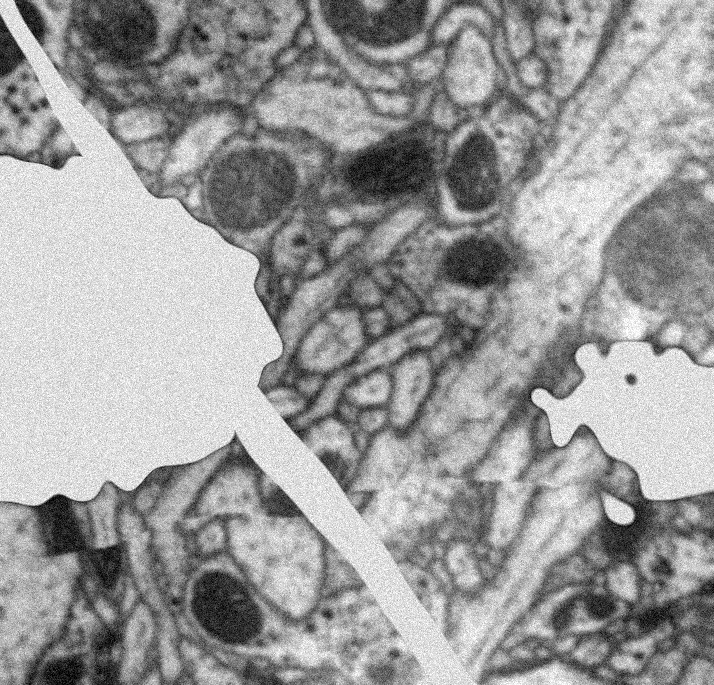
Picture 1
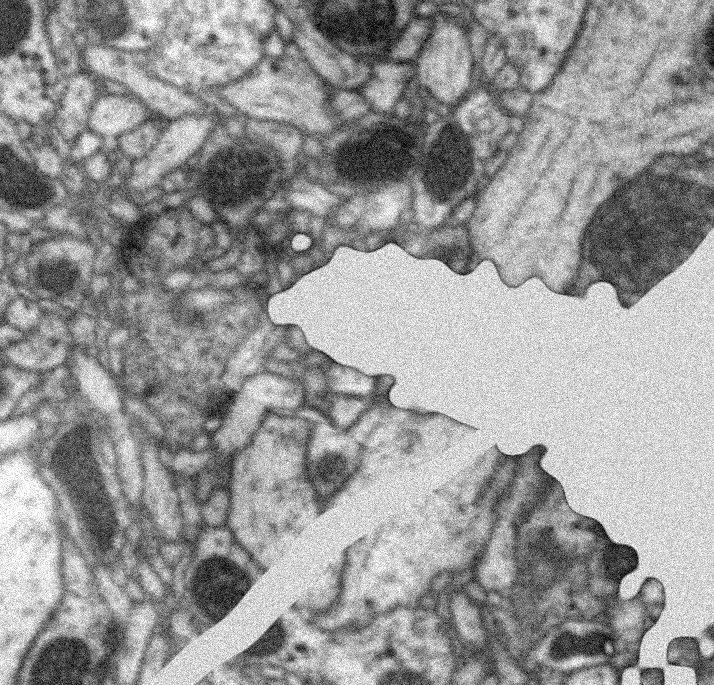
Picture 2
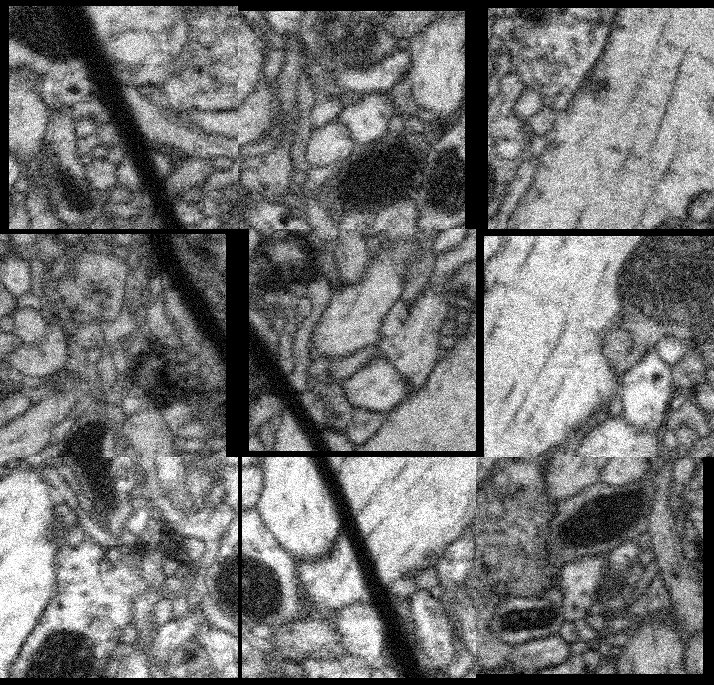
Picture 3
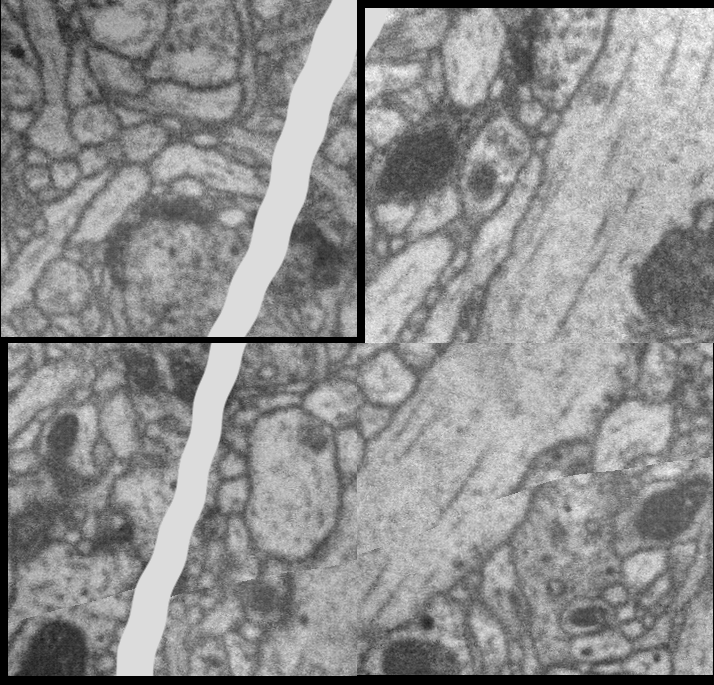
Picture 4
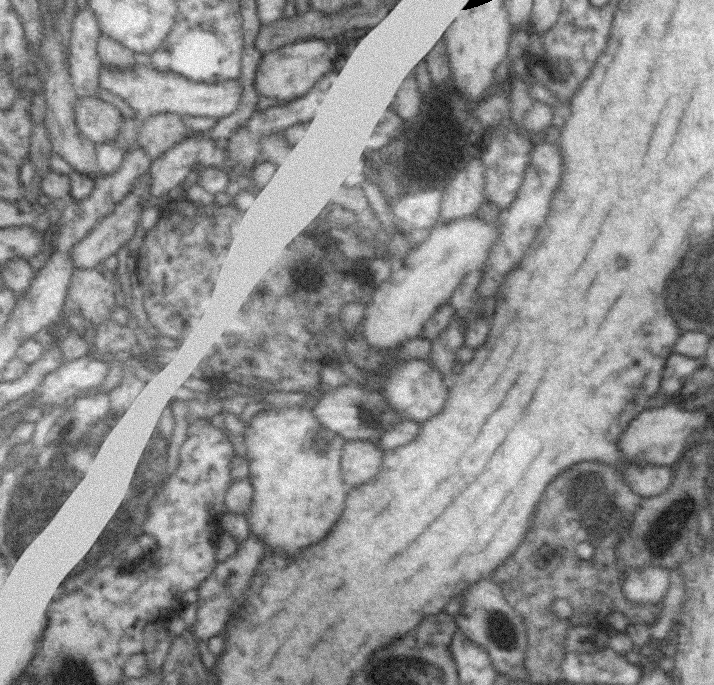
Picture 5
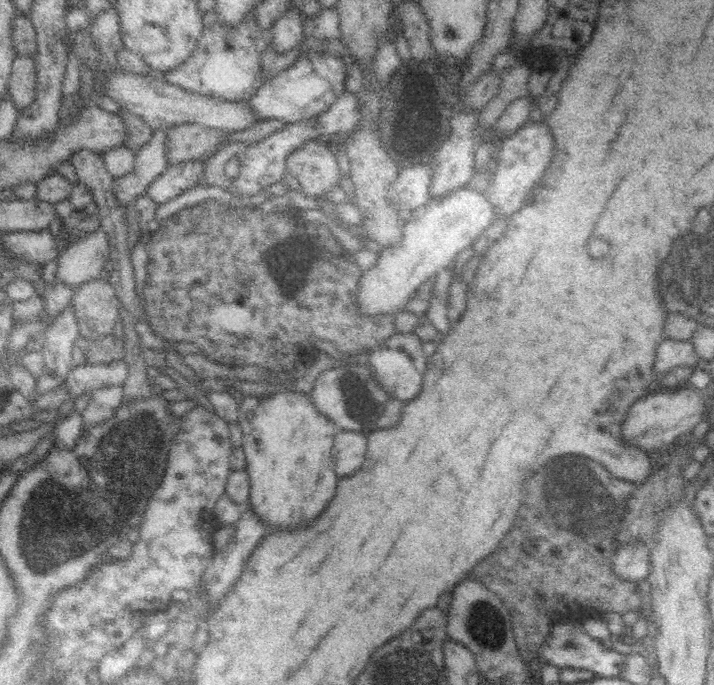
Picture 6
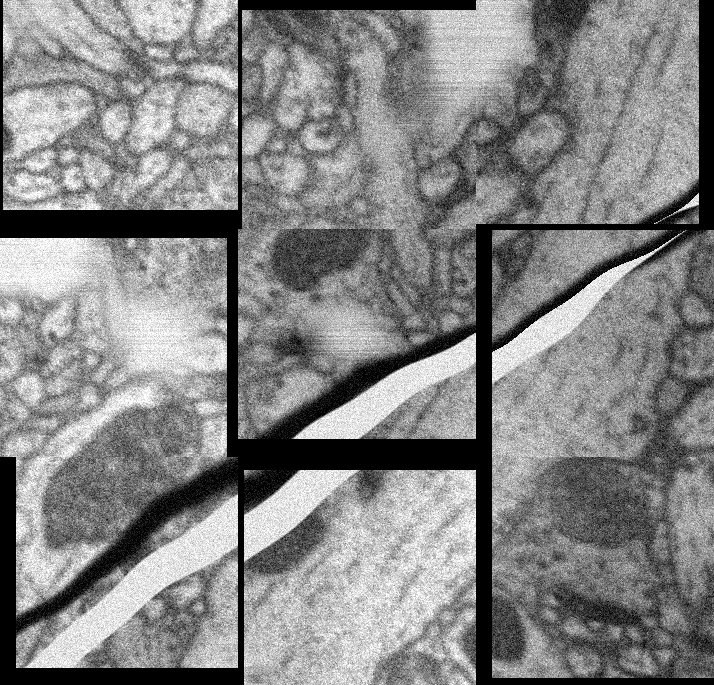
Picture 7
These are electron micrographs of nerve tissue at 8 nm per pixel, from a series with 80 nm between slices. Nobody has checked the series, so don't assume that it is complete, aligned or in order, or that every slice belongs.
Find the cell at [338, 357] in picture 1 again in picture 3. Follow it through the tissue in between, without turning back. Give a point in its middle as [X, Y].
[353, 321]

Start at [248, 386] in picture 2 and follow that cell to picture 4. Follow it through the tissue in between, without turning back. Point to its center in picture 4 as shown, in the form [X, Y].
[337, 402]

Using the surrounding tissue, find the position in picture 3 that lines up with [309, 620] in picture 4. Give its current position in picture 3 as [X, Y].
[301, 610]

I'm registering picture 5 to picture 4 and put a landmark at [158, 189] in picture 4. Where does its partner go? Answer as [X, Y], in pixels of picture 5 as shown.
[174, 188]

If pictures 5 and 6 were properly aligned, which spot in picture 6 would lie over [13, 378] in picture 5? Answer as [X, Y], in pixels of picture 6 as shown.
[22, 384]

